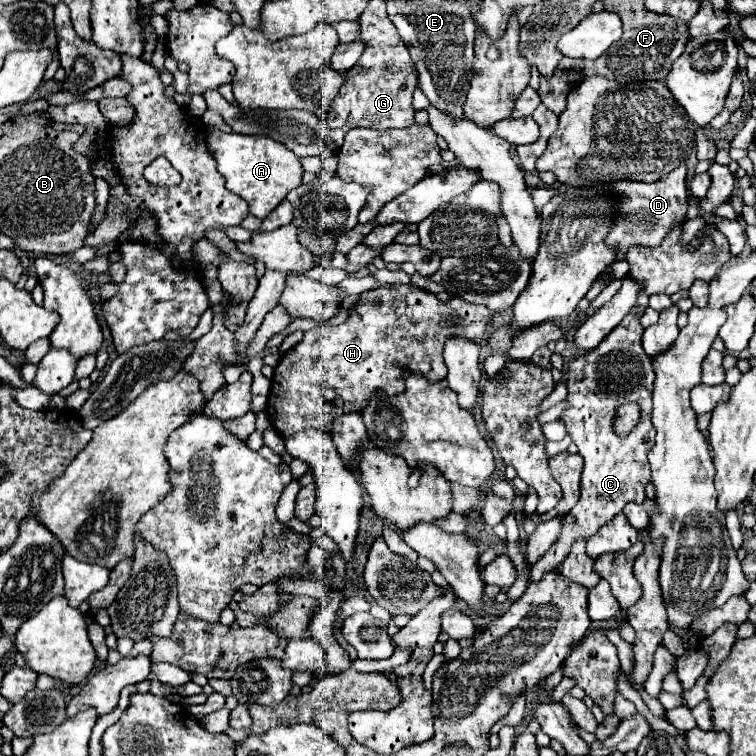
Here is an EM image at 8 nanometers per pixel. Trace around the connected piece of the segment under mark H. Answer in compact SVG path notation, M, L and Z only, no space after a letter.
M387 284L363 292L351 306L349 318L343 324L323 324L319 328L307 330L303 340L281 358L271 380L267 408L271 426L283 438L301 432L303 428L323 428L323 432L331 434L331 420L335 420L335 416L343 416L347 412L363 412L377 390L383 390L387 396L403 392L403 368L425 376L431 384L439 382L437 372L445 374L443 354L439 354L443 352L445 338L451 334L475 332L479 340L483 336L483 330L487 330L489 326L489 318L491 312L483 306L471 306L457 298L453 298L451 304L445 306L437 300L435 294L411 284Z

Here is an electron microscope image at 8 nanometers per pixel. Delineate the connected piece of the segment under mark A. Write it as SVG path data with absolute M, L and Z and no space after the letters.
M211 128L207 134L207 146L217 160L217 170L227 180L227 190L241 196L249 204L249 214L257 218L267 218L273 208L285 200L285 196L301 184L303 168L299 156L287 150L281 142L265 136L245 136L245 134L225 134L219 128Z

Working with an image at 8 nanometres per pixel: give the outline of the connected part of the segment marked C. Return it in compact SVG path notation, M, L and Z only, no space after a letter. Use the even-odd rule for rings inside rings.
M647 292L639 294L637 306L631 310L631 316L615 328L607 340L603 340L591 352L579 356L569 364L567 372L567 402L571 408L563 412L561 420L567 426L571 440L577 444L579 454L585 460L581 474L581 498L573 506L573 510L565 516L559 542L551 546L551 550L541 556L531 568L531 580L539 582L545 572L551 572L555 566L563 562L563 556L571 550L575 540L587 540L593 536L603 524L613 520L627 502L643 502L645 486L649 482L649 462L647 452L655 442L655 428L651 424L651 392L655 382L655 372L651 366L651 358L643 352L641 336L641 316L649 306ZM625 402L635 402L641 408L639 424L627 434L617 436L613 430L615 410Z

